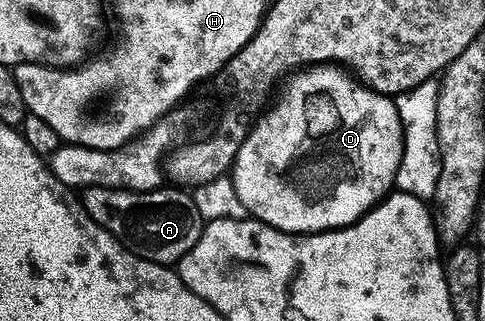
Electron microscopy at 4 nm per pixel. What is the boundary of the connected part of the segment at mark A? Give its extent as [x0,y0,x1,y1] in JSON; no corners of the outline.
[81,185,205,264]

